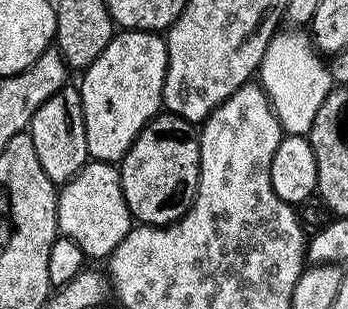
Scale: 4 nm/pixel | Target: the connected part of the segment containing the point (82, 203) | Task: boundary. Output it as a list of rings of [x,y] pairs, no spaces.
[[[90,161],[60,187],[57,194],[57,229],[90,259],[108,259],[113,249],[128,236],[131,229],[129,209],[123,200],[118,171],[110,163]]]

